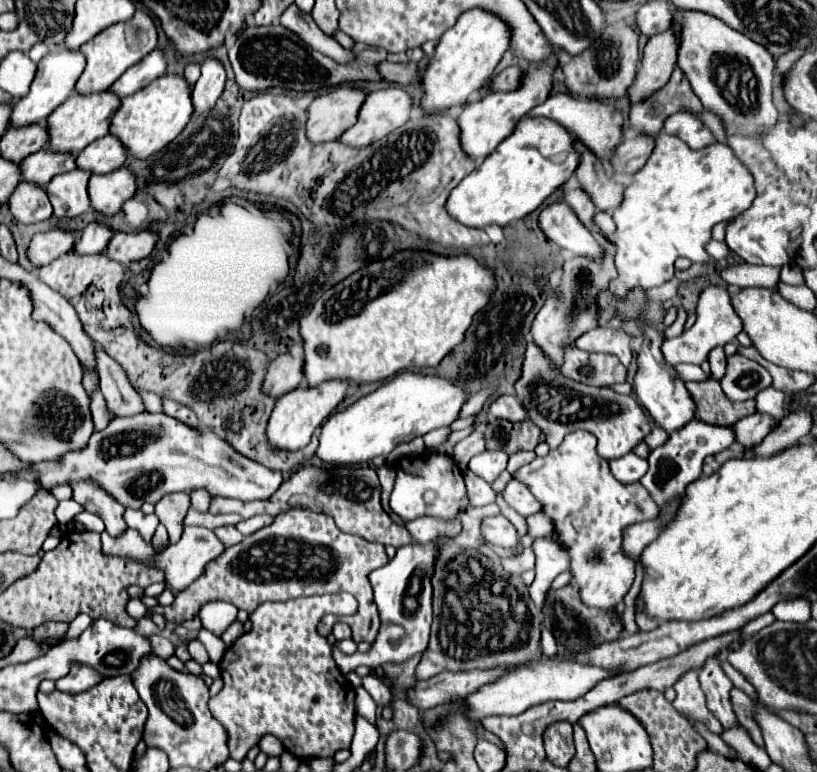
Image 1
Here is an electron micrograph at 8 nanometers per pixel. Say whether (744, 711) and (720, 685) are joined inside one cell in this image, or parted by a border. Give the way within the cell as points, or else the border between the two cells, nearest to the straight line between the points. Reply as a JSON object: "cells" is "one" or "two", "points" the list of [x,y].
{"cells":"two","points":[[735,687],[731,691],[731,701],[734,712],[738,717],[739,725]]}

